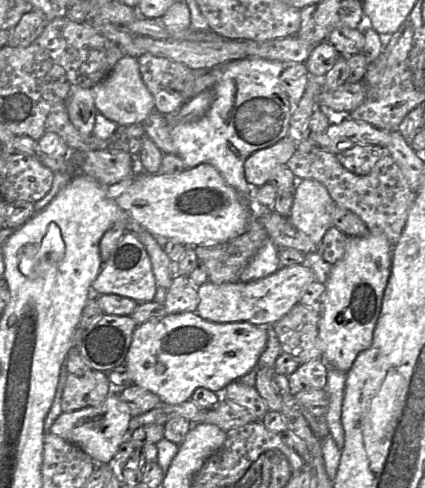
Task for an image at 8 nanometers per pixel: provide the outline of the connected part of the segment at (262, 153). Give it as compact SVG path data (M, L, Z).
M286 136L271 147L252 153L244 163L246 181L251 187L268 183L273 170L284 166L297 149L297 143Z

